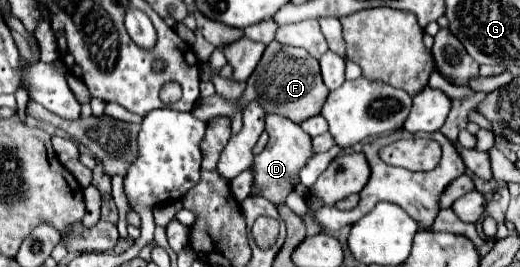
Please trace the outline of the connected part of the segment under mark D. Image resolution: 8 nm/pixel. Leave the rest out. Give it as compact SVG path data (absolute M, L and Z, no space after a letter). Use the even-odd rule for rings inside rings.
M267 115L265 123L267 123L265 131L269 133L269 143L259 155L255 155L255 163L253 163L255 177L253 177L251 193L269 199L277 207L285 205L285 201L291 193L297 193L301 199L305 199L309 189L303 183L299 183L299 171L307 165L307 161L311 157L315 157L313 145L311 145L311 135L305 133L297 123L293 123L285 117L279 117L279 115Z

